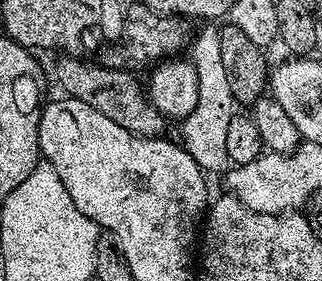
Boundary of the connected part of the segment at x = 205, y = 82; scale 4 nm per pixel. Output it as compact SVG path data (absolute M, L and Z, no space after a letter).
M213 26L206 28L209 29L198 40L196 37L191 48L191 59L199 74L199 102L195 110L191 110L191 114L180 121L182 136L180 139L184 147L192 152L197 165L206 173L212 174L217 171L220 173L227 164L225 155L227 125L235 115L235 101L231 94L231 82L227 82L227 74L223 70L223 50L218 29L216 27L213 29Z

